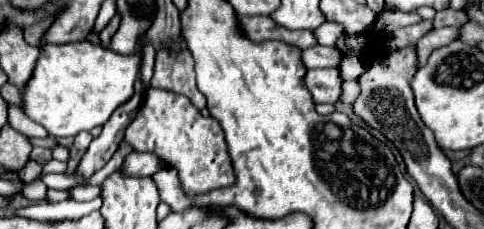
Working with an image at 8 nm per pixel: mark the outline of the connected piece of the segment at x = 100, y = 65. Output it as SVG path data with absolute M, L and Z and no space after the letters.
M89 41L49 45L41 49L33 75L21 89L23 113L57 139L91 131L97 125L105 125L111 113L131 99L139 69L139 55L117 55Z

